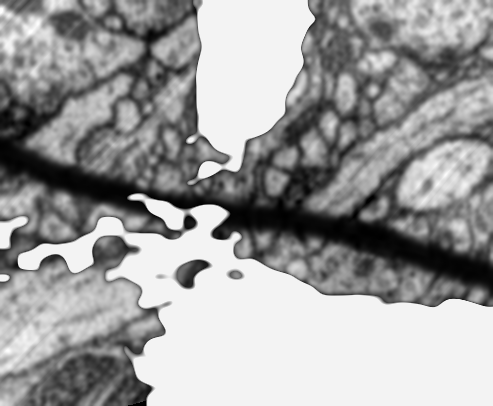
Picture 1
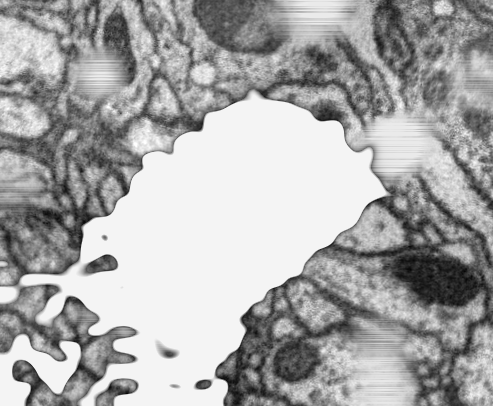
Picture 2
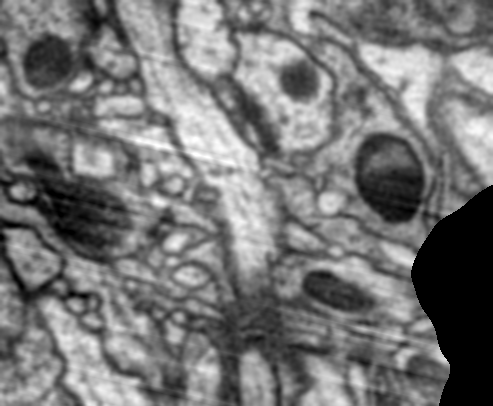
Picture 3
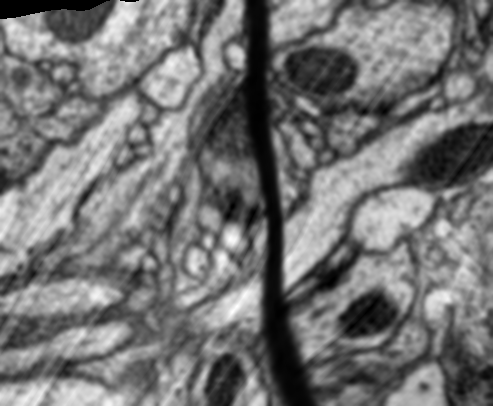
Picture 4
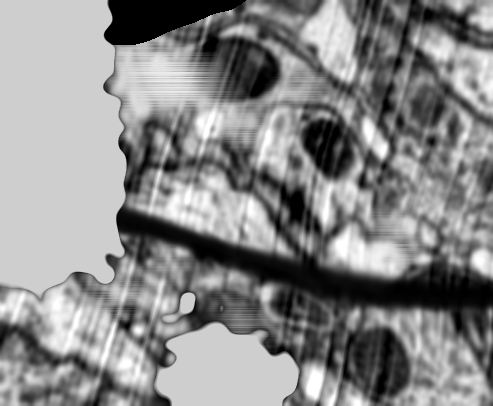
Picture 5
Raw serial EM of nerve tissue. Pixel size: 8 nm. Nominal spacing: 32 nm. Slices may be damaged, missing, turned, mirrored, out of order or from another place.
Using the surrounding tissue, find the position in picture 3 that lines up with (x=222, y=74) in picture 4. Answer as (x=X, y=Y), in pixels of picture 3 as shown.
(x=39, y=210)

